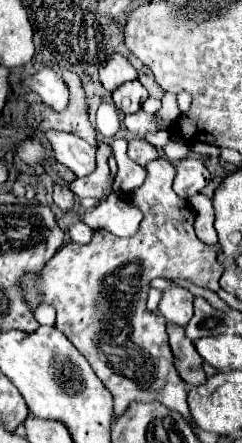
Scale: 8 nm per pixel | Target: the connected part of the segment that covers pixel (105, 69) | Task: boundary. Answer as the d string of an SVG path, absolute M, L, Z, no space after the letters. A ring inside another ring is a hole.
M112 54L104 66L100 68L100 84L112 92L114 86L120 86L120 82L128 82L128 80L136 80L138 74L134 70L134 66L122 56L122 54Z

